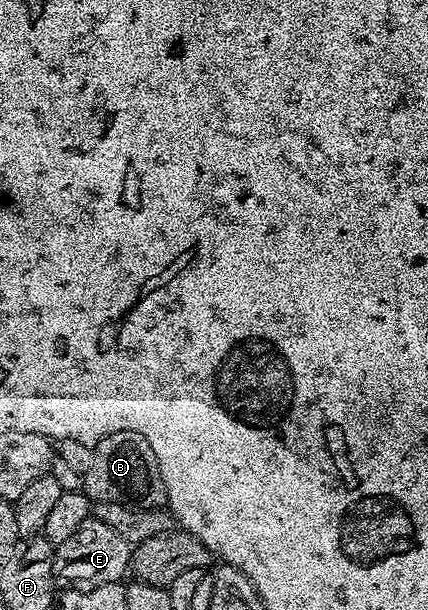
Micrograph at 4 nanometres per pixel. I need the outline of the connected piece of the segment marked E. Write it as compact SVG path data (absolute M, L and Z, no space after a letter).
M88 520L80 523L80 531L72 539L56 546L54 551L54 584L59 590L92 591L96 587L117 585L132 565L132 546L104 523Z

